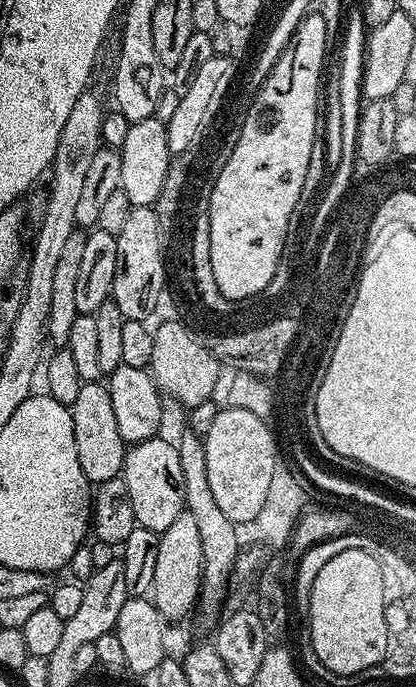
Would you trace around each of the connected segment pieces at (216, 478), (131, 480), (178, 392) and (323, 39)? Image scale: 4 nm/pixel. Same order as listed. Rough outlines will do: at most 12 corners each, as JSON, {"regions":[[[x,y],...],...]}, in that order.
{"regions":[[[224,406],[203,433],[218,507],[251,525],[278,464],[258,414]],[[173,441],[124,454],[137,525],[164,532],[186,509]],[[179,319],[155,325],[150,371],[188,410],[213,399],[221,361]],[[329,17],[263,80],[209,202],[226,298],[258,294],[310,179]]]}

